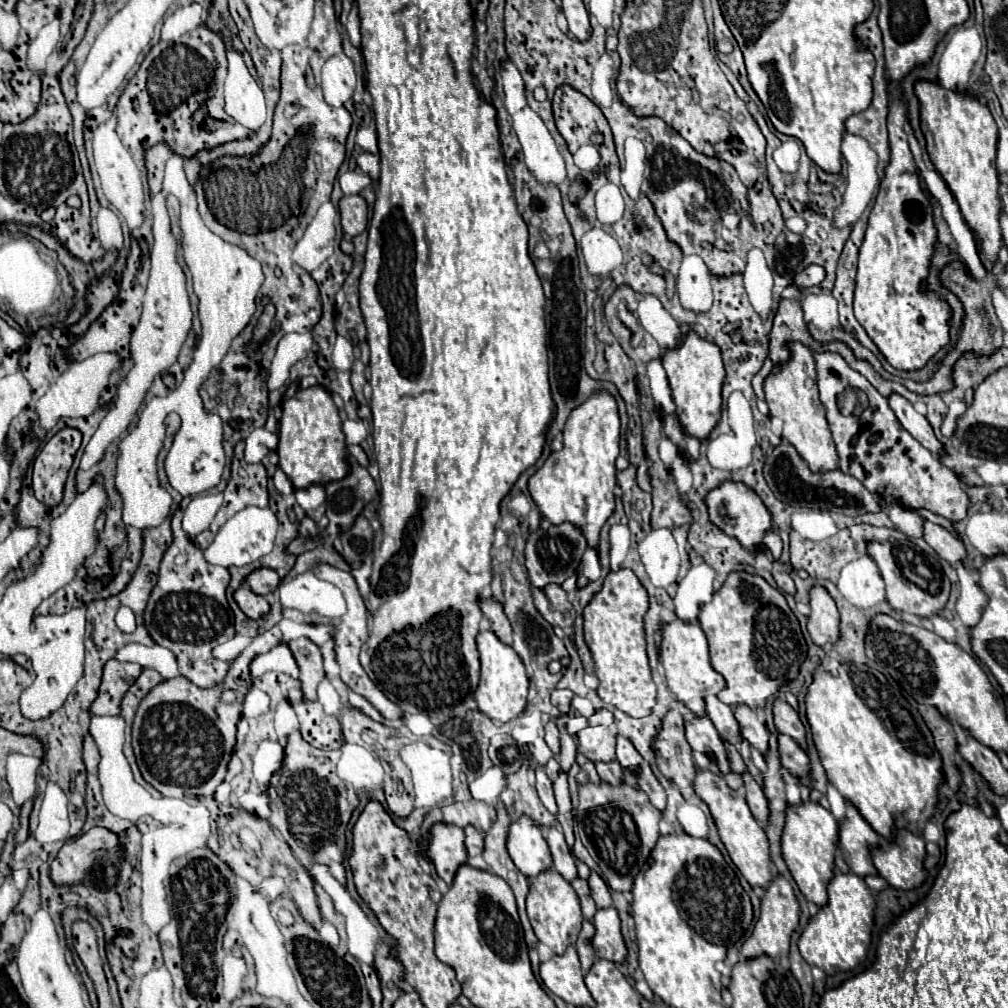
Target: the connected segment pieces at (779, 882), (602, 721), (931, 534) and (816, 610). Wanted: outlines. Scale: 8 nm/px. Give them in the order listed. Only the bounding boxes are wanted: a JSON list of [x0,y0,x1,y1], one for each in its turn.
[[740,877,800,959],[588,709,614,725],[924,521,966,567],[808,585,840,649]]

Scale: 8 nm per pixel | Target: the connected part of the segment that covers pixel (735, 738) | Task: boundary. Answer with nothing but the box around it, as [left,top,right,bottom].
[706,695,742,747]

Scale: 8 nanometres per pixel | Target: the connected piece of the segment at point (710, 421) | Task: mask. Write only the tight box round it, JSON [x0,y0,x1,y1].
[662,333,724,441]

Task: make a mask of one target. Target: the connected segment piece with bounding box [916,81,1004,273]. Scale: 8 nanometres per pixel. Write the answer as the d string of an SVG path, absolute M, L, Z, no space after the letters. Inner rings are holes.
M918 81L916 95L922 103L920 125L926 137L928 155L940 177L952 191L964 221L976 237L980 257L988 271L998 273L1002 267L998 253L1004 247L1000 229L1000 197L998 197L998 169L996 169L996 143L998 127L986 105L976 97L962 95L958 91L948 91L938 83Z

